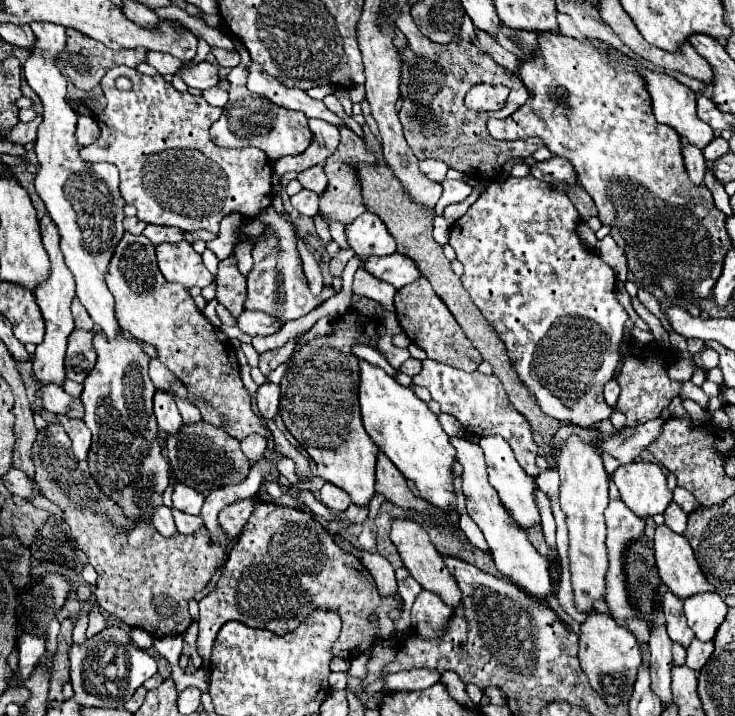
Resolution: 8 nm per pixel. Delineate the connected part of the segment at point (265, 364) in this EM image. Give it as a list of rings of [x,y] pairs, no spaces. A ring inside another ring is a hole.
[[[297,335],[293,339],[289,339],[283,347],[277,347],[277,349],[271,349],[271,351],[265,351],[259,355],[259,369],[263,375],[267,375],[269,371],[273,371],[275,367],[279,367],[283,361],[287,361],[297,345],[297,341],[301,339],[303,335]]]

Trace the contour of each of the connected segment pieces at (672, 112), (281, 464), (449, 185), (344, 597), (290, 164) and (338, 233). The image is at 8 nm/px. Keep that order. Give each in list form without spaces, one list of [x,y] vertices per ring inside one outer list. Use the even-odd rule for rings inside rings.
[[[641,69],[641,75],[645,77],[651,99],[653,99],[653,115],[655,115],[655,119],[659,123],[665,123],[665,125],[673,127],[683,139],[687,139],[687,143],[691,143],[691,145],[695,145],[699,149],[709,145],[709,141],[715,135],[713,135],[713,129],[709,125],[705,125],[695,113],[695,93],[689,87],[685,87],[683,83],[679,83],[677,79],[665,75],[665,73],[655,73],[655,71],[649,71],[649,69]]]
[[[287,457],[275,459],[275,469],[277,469],[279,475],[285,475],[293,485],[299,483],[299,479],[297,479],[297,475],[295,475],[295,463],[293,463],[291,459],[287,459]]]
[[[445,181],[443,183],[443,195],[435,205],[435,213],[443,215],[443,211],[447,205],[451,203],[459,203],[465,201],[471,193],[471,185],[467,185],[465,181]]]
[[[259,501],[237,543],[229,551],[215,591],[199,601],[197,653],[205,667],[211,659],[219,629],[233,619],[249,627],[285,635],[297,629],[313,609],[333,609],[343,619],[343,629],[333,645],[333,655],[353,661],[373,647],[377,635],[391,637],[395,633],[395,625],[387,613],[397,609],[397,603],[397,597],[379,595],[371,573],[361,561],[351,553],[341,551],[309,513]],[[371,615],[377,615],[379,621],[373,623]]]
[[[309,119],[309,129],[313,133],[311,145],[305,149],[305,153],[295,157],[281,157],[273,165],[273,183],[279,183],[281,175],[285,171],[303,171],[313,165],[321,165],[339,145],[339,131],[335,125],[321,121],[321,119]]]
[[[329,221],[329,231],[331,231],[331,237],[339,243],[339,247],[349,247],[347,241],[345,241],[345,227],[343,227],[343,223]]]

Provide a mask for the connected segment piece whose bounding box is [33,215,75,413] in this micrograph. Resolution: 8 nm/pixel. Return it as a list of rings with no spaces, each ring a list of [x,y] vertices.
[[[45,215],[41,219],[41,241],[43,247],[49,255],[51,261],[51,269],[49,269],[49,279],[45,279],[33,293],[37,299],[37,305],[43,313],[47,331],[45,331],[45,339],[43,343],[37,345],[35,355],[33,355],[33,375],[35,375],[35,403],[33,403],[33,411],[41,413],[43,411],[43,401],[41,401],[41,389],[49,383],[55,385],[63,385],[65,381],[65,367],[63,367],[63,359],[65,359],[65,347],[67,347],[67,337],[69,333],[75,329],[73,317],[71,317],[71,301],[75,297],[75,281],[71,271],[67,269],[61,249],[59,249],[59,231],[55,227],[55,223]]]

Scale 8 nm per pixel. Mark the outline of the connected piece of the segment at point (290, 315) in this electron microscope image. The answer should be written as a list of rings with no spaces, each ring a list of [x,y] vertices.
[[[273,207],[265,209],[257,219],[265,221],[269,227],[265,231],[265,239],[255,243],[253,249],[253,269],[247,277],[247,301],[245,301],[245,309],[255,309],[255,311],[265,311],[273,317],[281,317],[283,321],[291,321],[291,319],[299,319],[303,315],[307,315],[309,311],[313,311],[315,307],[319,307],[323,301],[327,301],[329,297],[333,297],[337,291],[335,287],[327,287],[319,297],[311,295],[309,285],[305,285],[305,277],[301,275],[301,259],[295,247],[295,235],[291,225],[279,215],[275,213]]]

